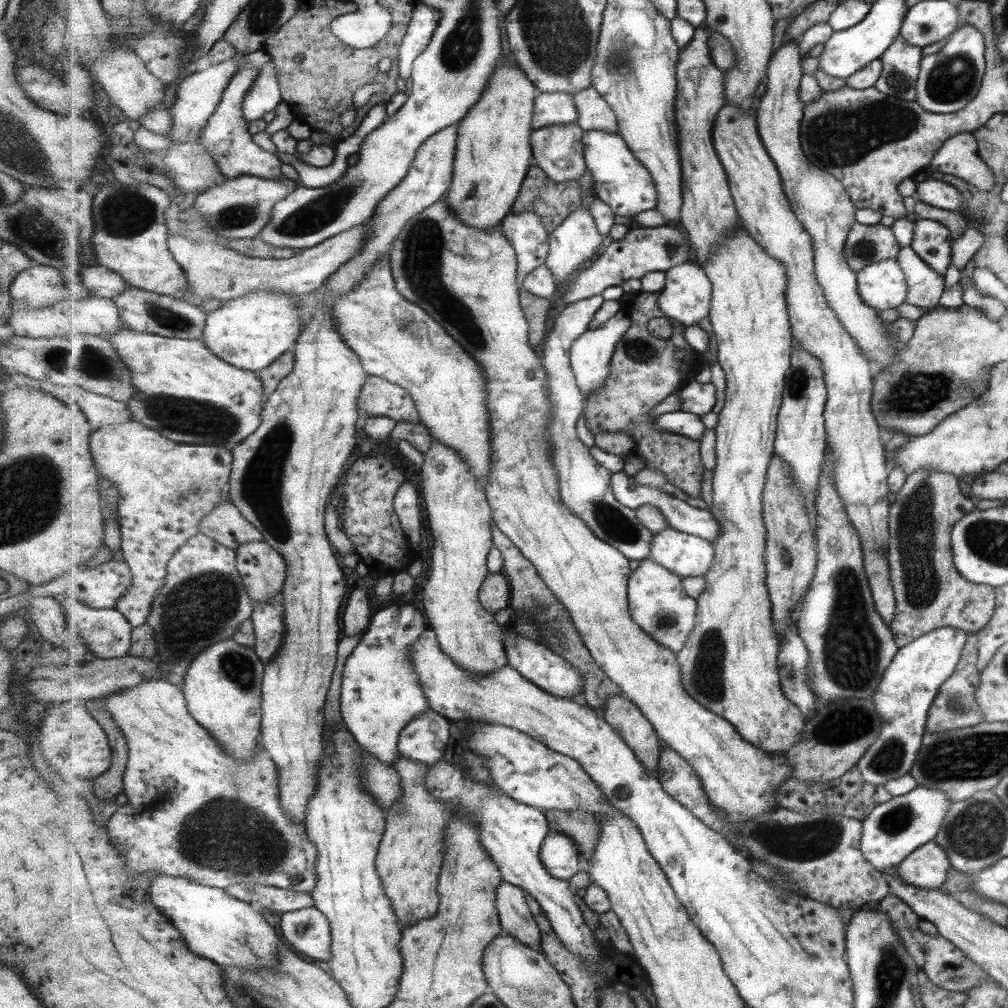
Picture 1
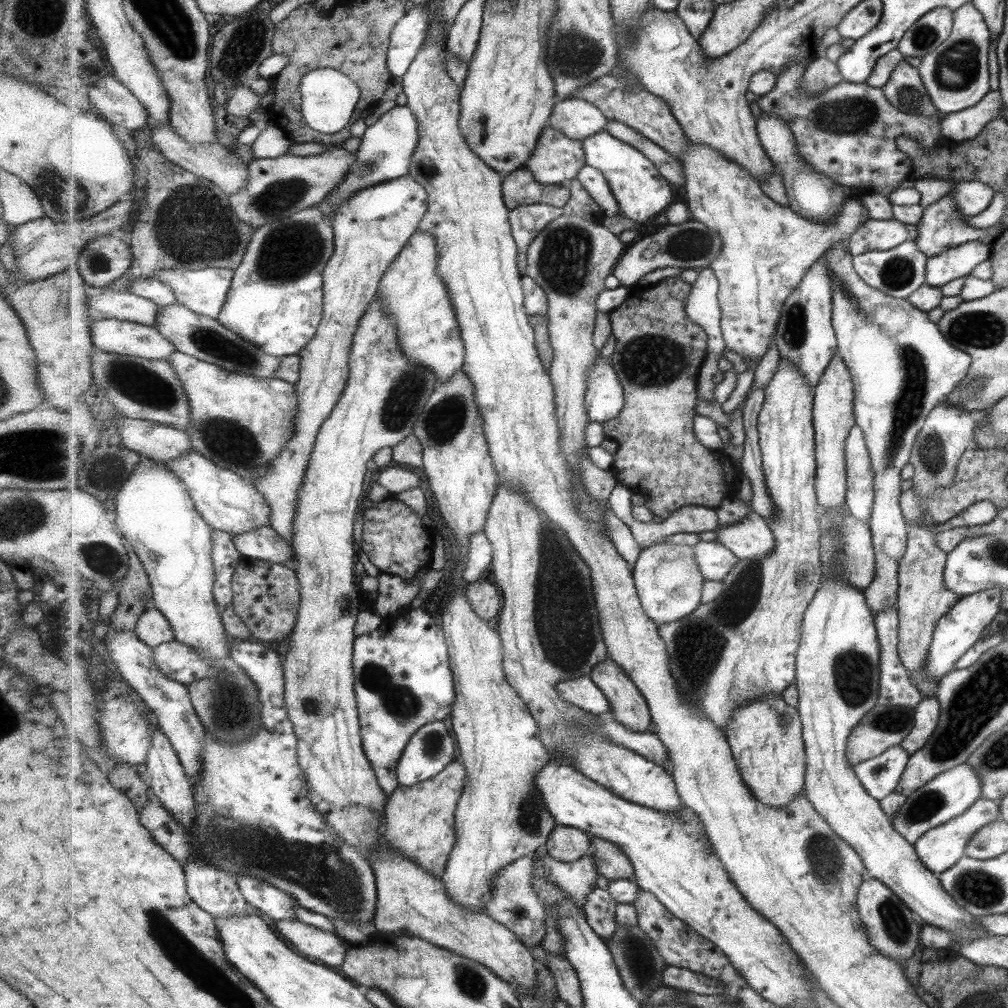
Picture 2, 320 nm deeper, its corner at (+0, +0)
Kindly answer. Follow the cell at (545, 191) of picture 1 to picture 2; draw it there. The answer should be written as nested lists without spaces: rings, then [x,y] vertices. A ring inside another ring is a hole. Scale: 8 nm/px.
[[[527,166],[504,176],[502,189],[510,211],[521,206],[542,203],[565,207],[571,200],[571,191],[567,184],[541,184]]]

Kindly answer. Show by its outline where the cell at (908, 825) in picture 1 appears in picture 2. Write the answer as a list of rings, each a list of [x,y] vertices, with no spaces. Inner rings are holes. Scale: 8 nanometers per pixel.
[[[961,763],[953,769],[936,774],[927,784],[907,796],[896,815],[889,816],[890,823],[907,842],[913,844],[926,830],[943,825],[943,822],[951,821],[965,813],[981,796],[980,776],[972,766]]]

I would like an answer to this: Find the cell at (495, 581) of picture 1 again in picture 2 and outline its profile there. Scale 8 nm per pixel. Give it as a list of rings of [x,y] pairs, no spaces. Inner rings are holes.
[[[492,579],[488,582],[471,583],[467,587],[468,599],[471,601],[473,611],[483,619],[489,621],[500,616],[504,606],[502,592]]]

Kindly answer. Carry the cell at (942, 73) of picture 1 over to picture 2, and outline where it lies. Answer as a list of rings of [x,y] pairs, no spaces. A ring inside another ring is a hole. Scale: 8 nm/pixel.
[[[971,4],[958,6],[953,11],[953,25],[949,36],[930,56],[921,58],[918,74],[922,86],[930,96],[931,104],[944,115],[963,111],[979,103],[990,92],[989,86],[989,50],[990,31],[987,30],[982,14]]]

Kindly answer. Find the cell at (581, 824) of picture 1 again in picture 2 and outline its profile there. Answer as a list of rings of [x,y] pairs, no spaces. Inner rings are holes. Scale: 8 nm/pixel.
[[[595,836],[593,840],[598,862],[598,869],[609,881],[623,879],[631,879],[636,875],[636,870],[627,853],[615,843],[603,840]]]

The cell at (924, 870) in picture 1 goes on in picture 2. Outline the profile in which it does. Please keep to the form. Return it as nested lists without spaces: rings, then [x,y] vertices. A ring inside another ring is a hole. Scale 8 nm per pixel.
[[[981,796],[965,813],[956,816],[956,818],[953,818],[951,821],[943,822],[943,825],[926,830],[926,832],[913,843],[913,846],[918,858],[927,867],[927,870],[938,875],[944,870],[949,869],[959,858],[963,857],[968,840],[970,840],[981,827],[989,825],[989,823],[999,818],[1000,810],[998,803],[998,801],[992,801],[991,799]]]

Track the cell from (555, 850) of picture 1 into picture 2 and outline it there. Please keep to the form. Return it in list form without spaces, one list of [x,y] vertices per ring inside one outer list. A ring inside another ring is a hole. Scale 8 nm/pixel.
[[[558,825],[546,847],[548,853],[562,861],[574,861],[589,855],[592,836],[584,830]]]

